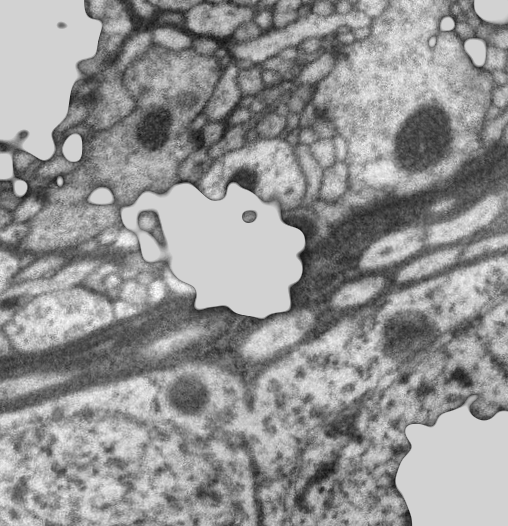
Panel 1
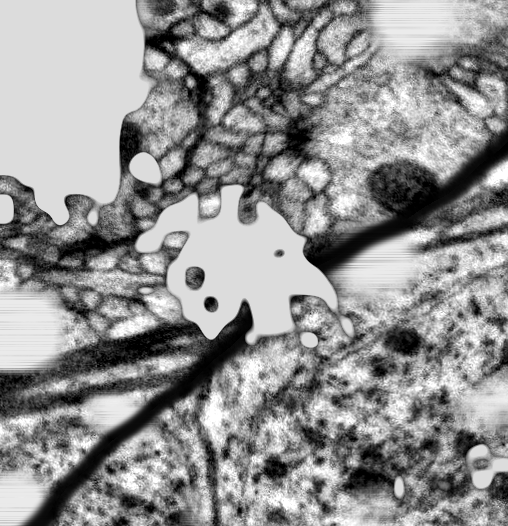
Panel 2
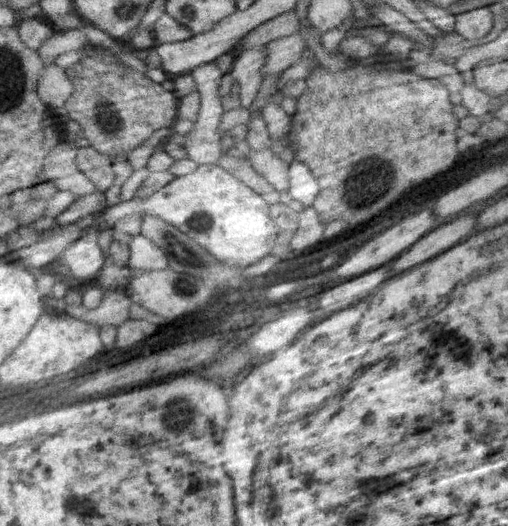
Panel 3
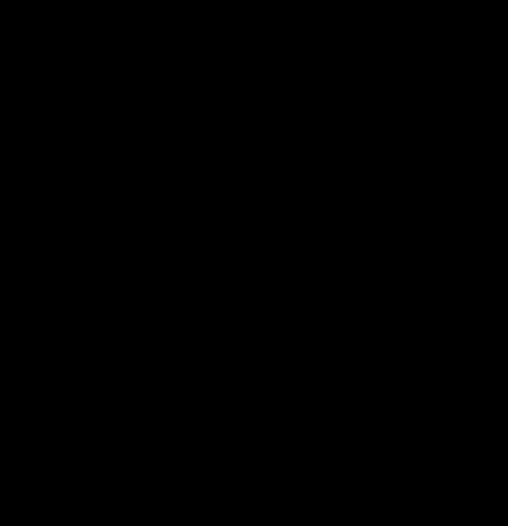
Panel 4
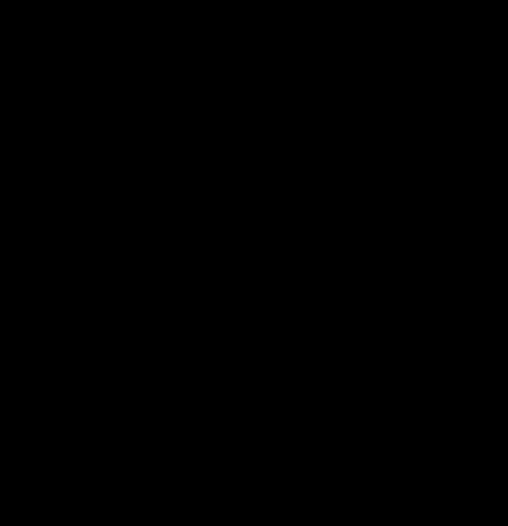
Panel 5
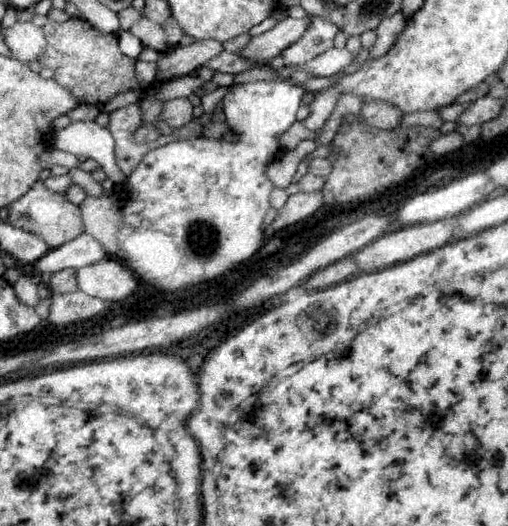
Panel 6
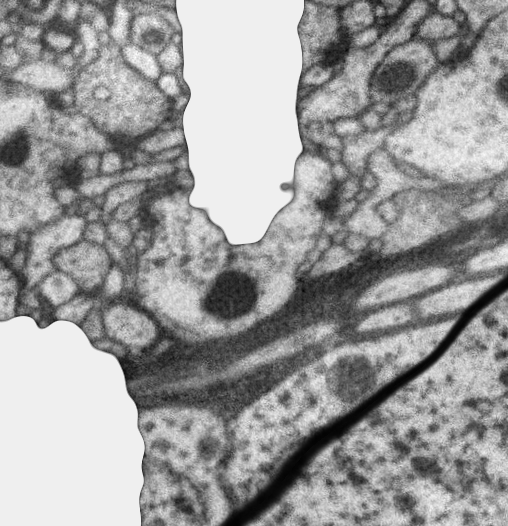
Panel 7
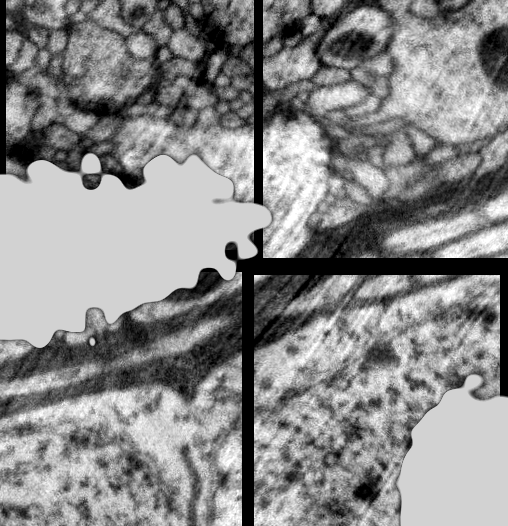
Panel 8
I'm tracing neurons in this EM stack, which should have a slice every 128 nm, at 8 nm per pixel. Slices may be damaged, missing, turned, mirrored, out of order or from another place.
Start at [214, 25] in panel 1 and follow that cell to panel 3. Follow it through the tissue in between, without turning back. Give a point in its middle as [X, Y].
[176, 58]

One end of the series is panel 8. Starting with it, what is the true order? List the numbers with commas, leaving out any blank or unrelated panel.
8, 7, 6, 3, 2, 1

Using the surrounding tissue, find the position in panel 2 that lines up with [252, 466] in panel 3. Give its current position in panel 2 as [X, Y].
[234, 435]

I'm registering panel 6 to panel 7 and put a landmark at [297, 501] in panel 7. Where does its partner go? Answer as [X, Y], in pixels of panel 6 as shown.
[301, 476]

